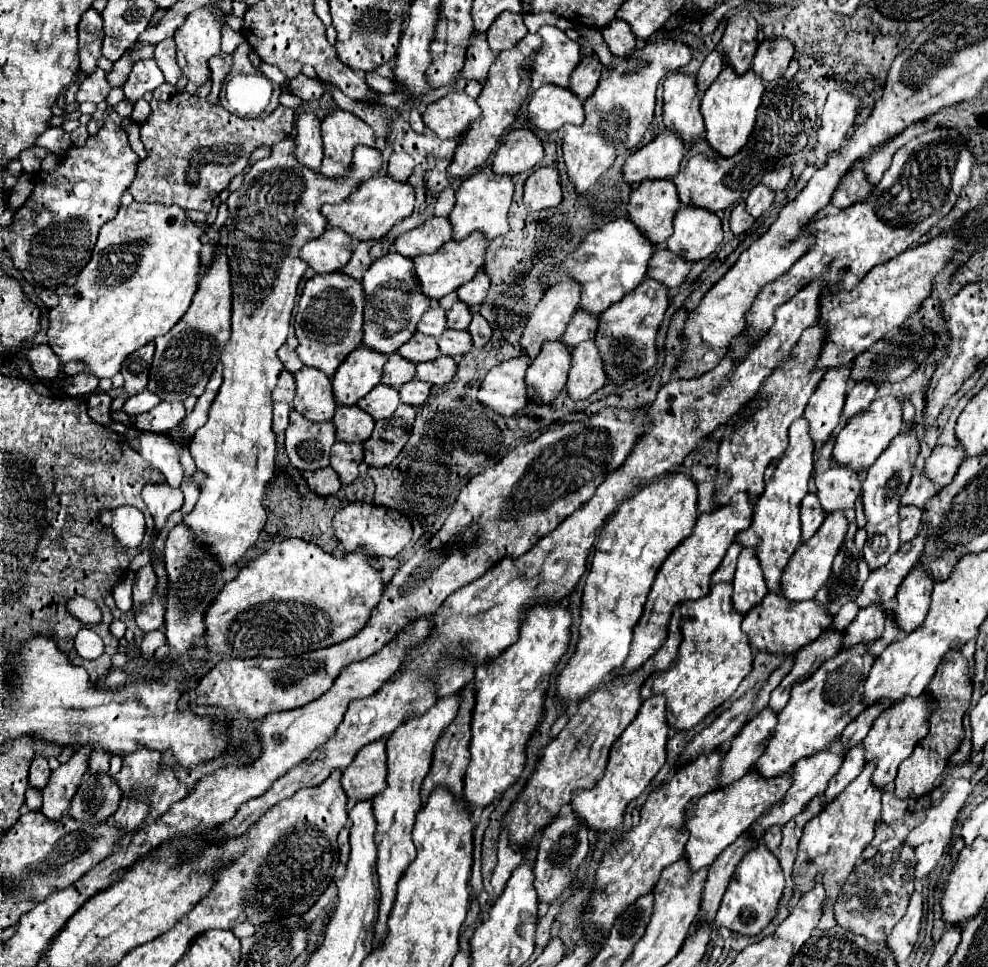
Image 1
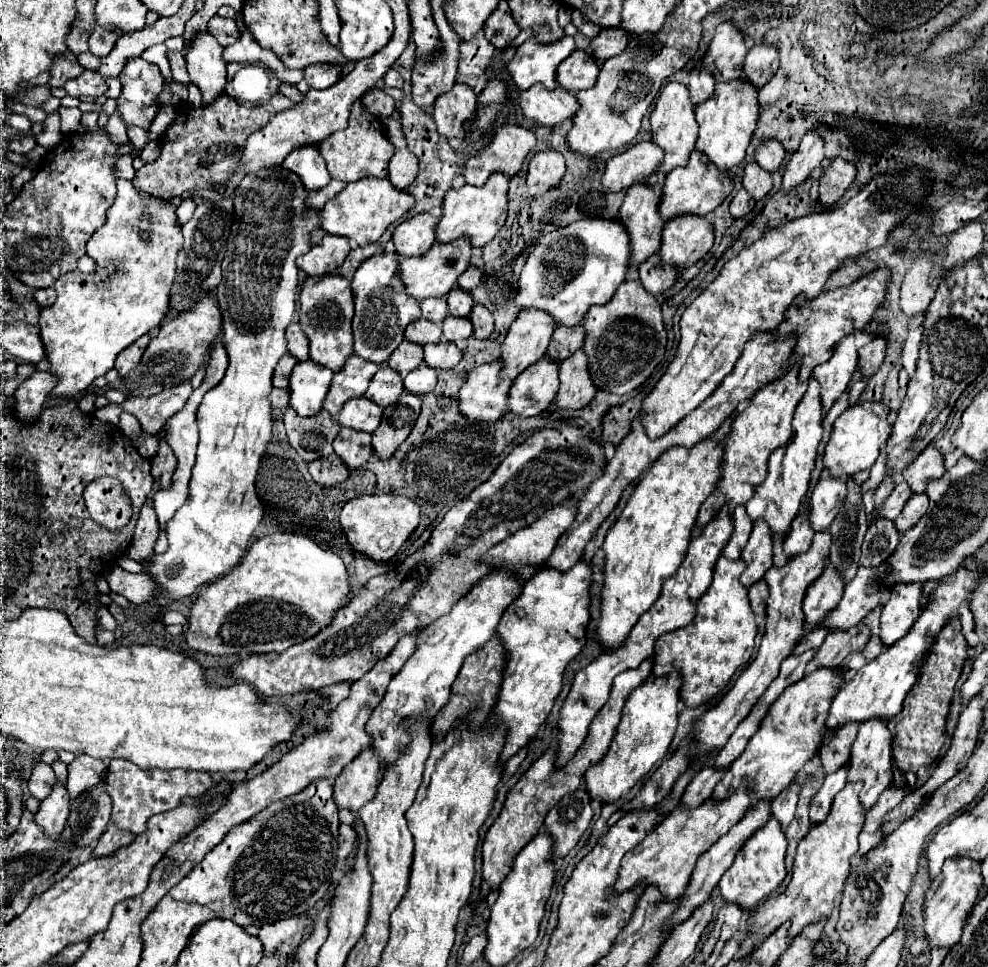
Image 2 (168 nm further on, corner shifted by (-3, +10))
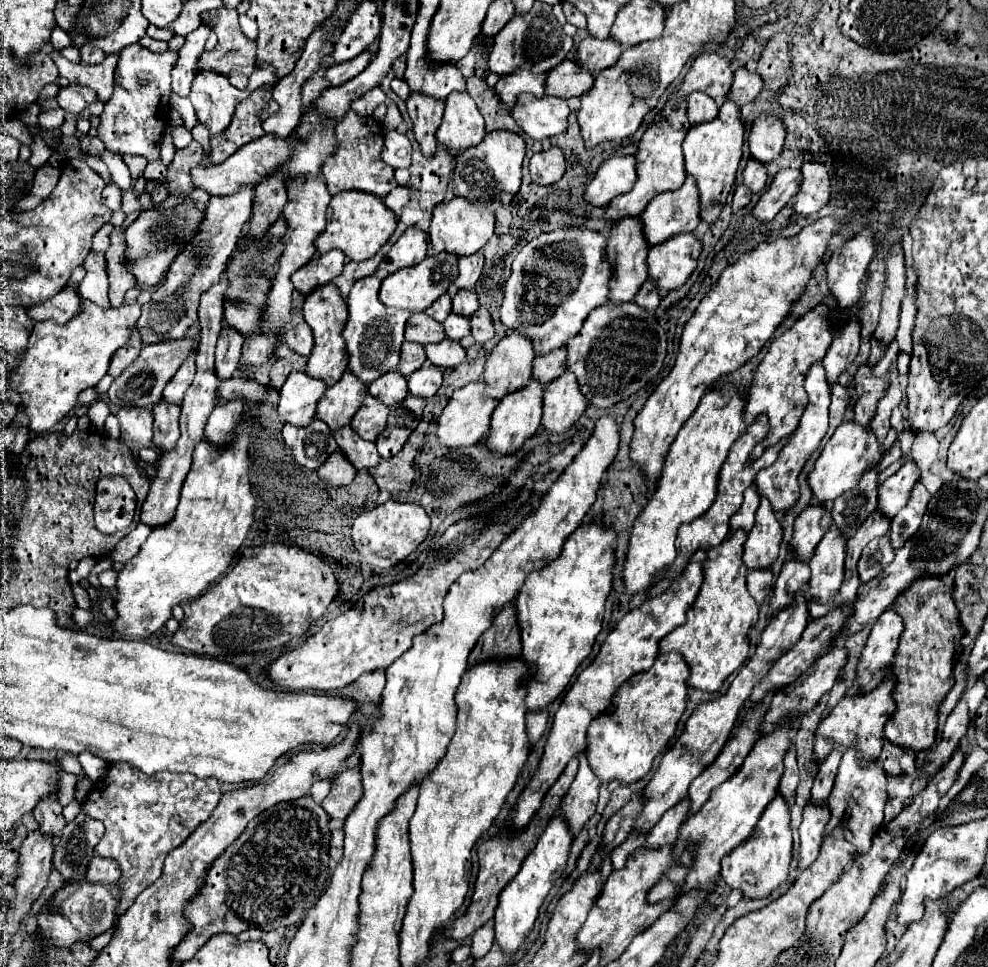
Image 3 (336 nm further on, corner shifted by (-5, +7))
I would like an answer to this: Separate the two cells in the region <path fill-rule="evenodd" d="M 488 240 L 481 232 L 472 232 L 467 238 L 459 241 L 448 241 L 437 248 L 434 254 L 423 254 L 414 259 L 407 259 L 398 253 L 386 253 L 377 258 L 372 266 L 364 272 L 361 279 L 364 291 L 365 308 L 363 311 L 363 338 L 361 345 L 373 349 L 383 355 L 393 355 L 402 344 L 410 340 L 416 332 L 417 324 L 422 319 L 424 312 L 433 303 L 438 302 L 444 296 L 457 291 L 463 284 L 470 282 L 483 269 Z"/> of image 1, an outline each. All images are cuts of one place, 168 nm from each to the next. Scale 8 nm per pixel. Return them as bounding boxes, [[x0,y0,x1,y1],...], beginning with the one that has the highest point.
[[412,232,488,303],[361,253,433,355]]

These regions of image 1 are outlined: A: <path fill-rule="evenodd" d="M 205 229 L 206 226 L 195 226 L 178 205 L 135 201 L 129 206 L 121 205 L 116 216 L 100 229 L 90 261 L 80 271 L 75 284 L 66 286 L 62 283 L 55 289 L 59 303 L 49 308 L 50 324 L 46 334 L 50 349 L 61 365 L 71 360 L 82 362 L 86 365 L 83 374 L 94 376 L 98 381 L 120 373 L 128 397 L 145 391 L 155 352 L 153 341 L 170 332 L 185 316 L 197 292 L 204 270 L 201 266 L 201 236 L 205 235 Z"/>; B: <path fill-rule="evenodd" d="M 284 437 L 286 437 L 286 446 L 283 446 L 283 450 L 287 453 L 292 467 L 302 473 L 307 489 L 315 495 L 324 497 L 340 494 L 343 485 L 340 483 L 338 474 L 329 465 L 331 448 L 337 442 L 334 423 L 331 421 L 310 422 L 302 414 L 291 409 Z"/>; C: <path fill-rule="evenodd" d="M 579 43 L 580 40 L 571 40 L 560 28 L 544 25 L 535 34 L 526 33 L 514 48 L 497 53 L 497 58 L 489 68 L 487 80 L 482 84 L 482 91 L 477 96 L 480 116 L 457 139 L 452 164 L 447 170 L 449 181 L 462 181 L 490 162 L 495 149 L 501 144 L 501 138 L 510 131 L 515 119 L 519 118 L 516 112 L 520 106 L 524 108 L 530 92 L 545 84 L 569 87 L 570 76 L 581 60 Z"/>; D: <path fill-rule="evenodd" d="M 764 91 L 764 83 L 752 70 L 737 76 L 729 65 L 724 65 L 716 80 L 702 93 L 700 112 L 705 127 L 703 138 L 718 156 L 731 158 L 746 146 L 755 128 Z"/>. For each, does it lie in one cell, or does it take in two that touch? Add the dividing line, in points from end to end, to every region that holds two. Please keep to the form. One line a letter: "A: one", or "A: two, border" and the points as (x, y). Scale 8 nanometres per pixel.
A: two, border (152, 342), (150, 341), (129, 354), (121, 364), (120, 372)
B: two, border (329, 465), (315, 469), (302, 473)
C: two, border (537, 33), (541, 43), (537, 47), (530, 66), (529, 88), (531, 91)
D: one

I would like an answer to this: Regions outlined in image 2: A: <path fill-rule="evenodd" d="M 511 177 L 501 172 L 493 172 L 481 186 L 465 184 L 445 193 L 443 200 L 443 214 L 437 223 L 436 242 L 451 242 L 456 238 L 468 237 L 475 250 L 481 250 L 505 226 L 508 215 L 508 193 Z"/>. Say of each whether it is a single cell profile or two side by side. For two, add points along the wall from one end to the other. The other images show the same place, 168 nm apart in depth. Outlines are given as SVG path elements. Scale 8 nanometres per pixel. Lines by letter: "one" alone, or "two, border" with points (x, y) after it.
A: one

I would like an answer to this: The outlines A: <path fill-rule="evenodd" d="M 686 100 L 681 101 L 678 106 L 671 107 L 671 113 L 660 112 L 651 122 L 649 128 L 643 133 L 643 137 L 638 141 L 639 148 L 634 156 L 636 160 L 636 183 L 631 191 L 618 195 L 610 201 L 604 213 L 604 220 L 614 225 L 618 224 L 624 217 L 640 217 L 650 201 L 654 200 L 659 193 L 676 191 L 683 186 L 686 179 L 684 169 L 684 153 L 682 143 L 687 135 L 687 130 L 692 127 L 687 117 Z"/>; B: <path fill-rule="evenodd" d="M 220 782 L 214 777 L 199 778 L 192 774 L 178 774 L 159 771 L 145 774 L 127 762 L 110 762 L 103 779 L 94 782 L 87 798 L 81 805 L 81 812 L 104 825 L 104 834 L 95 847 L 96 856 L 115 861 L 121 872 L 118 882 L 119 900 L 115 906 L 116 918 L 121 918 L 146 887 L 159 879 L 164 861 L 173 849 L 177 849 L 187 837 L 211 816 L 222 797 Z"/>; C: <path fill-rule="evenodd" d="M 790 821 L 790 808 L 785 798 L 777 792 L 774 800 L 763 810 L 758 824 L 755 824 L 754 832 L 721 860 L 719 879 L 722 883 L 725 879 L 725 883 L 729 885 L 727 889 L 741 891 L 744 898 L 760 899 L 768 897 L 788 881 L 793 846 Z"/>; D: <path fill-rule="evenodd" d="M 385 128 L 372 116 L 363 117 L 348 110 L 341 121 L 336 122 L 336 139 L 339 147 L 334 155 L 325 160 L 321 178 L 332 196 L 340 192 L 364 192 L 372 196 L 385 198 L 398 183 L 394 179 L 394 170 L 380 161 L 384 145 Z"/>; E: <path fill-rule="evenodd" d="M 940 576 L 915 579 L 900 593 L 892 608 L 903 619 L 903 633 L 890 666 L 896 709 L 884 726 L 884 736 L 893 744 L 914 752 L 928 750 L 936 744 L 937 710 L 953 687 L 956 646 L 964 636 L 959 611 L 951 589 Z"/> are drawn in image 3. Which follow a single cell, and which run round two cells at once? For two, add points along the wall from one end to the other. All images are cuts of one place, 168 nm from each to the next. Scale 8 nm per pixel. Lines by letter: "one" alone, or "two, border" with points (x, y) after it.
A: one
B: one
C: one
D: one
E: one

